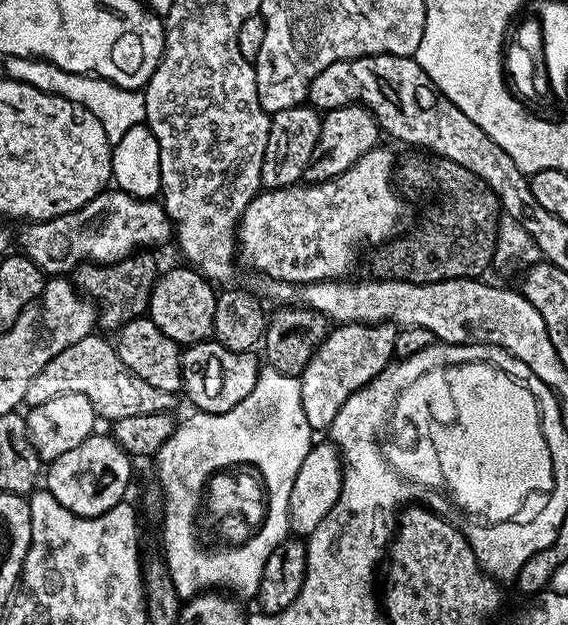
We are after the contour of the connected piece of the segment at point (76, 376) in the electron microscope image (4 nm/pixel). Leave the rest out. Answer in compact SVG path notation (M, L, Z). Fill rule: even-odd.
M99 333L85 336L81 341L69 345L33 381L29 381L29 389L25 389L23 403L28 408L37 405L45 405L58 395L65 393L81 393L81 397L89 397L96 416L114 421L121 417L133 417L137 413L157 413L158 411L170 412L172 392L165 389L153 389L146 381L141 381L137 373L130 371L126 365L119 360L119 354L110 342L102 339ZM100 335L100 336L99 336Z

